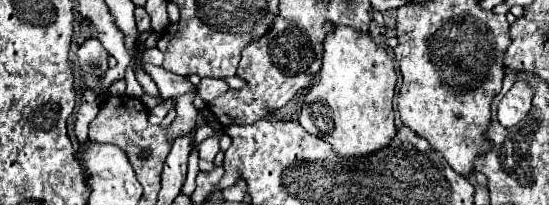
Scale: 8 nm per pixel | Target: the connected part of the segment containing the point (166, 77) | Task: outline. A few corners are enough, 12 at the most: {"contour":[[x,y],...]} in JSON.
{"contour":[[142,63],[164,99],[194,93],[196,109],[206,109],[188,77]]}

